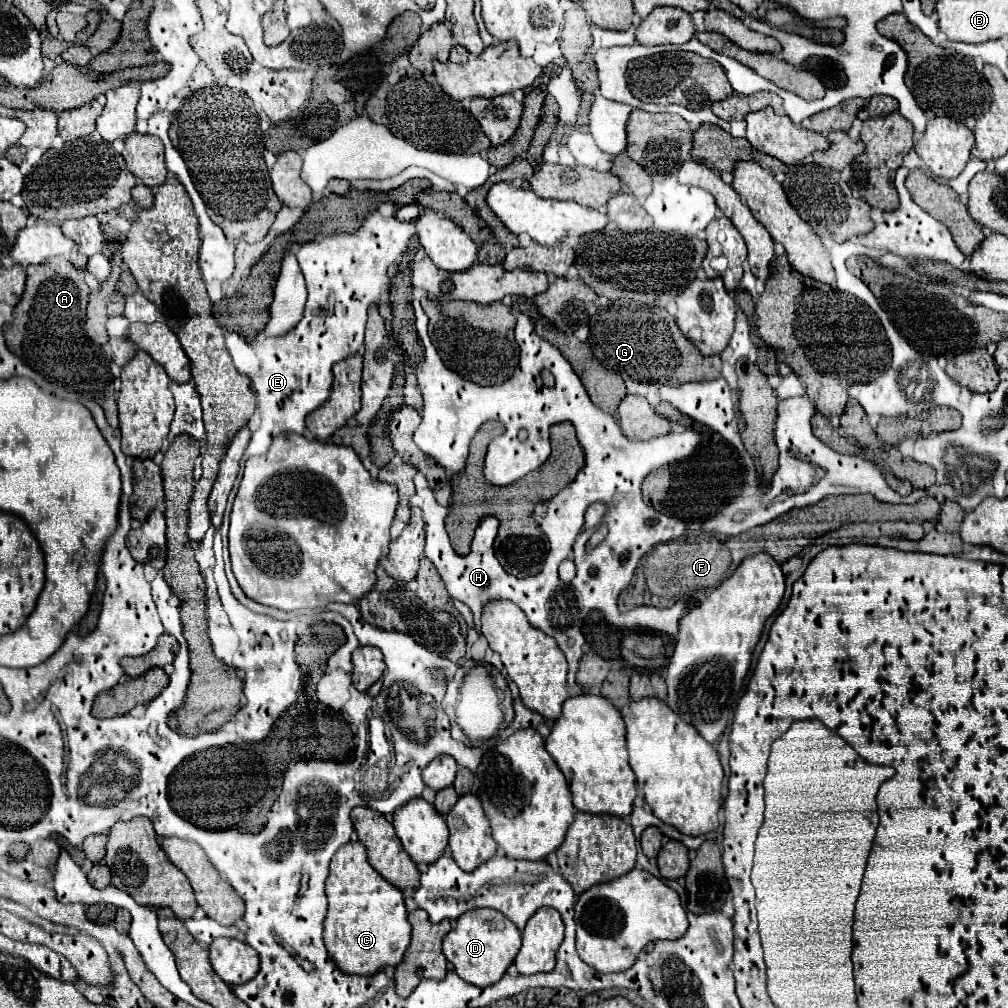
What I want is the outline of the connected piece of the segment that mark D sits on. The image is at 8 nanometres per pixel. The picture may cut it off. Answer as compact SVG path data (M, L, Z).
M467 911L461 919L455 921L453 931L443 939L443 953L447 961L455 967L455 973L477 987L489 987L497 983L507 967L513 963L517 951L521 949L521 933L519 929L499 911Z

